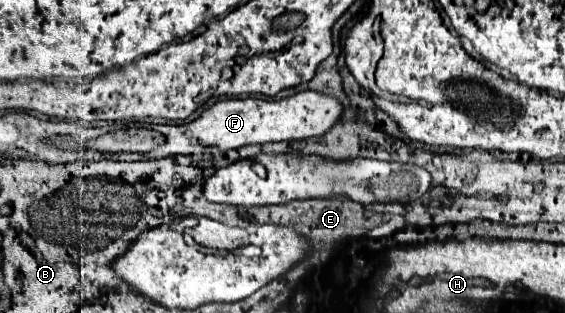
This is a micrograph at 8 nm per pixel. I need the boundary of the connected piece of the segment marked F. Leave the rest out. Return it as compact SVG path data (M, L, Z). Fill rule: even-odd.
M300 91L292 97L284 99L260 99L255 97L225 99L208 107L198 119L186 125L154 125L156 131L166 135L166 143L150 153L140 155L142 161L150 159L166 159L172 155L186 155L190 141L198 139L204 147L218 147L218 151L238 149L250 143L270 143L270 141L302 141L308 137L324 135L340 117L342 105L318 91ZM186 147L186 149L184 149Z

